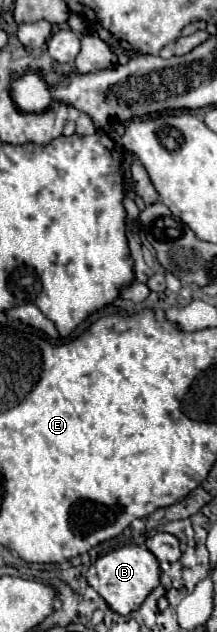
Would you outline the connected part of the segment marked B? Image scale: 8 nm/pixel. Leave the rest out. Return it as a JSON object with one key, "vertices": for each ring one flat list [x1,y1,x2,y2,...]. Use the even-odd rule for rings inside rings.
{"vertices":[[125,545,121,549,115,549,95,561,95,565,87,573,87,581,95,591,109,603,109,607,121,615,129,615,133,609,137,609,145,597,159,585,159,561,157,557,139,545]]}

